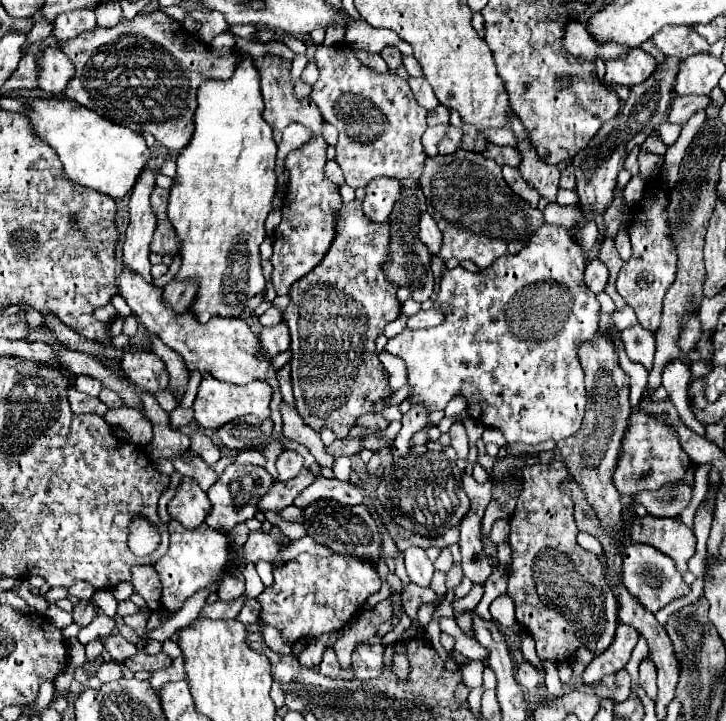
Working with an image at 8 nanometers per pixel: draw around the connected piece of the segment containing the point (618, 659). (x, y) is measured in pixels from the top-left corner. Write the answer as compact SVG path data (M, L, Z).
M619 624L611 646L603 654L599 654L591 664L587 664L587 668L581 676L583 684L599 682L603 676L625 668L635 644L637 644L637 638L639 638L639 632L635 628L631 628L627 624Z

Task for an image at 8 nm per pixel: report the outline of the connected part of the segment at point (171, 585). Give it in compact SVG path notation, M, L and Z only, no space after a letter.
M169 520L169 534L169 550L155 564L155 570L161 578L161 606L167 614L175 614L189 596L211 584L225 570L229 562L229 538L227 534L209 528L207 524L199 524L195 530L187 530L175 520Z

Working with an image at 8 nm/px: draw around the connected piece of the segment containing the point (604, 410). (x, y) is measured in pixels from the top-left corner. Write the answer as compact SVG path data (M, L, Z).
M597 332L593 340L583 342L579 346L579 360L585 370L585 388L587 388L583 424L577 434L561 440L557 446L561 450L565 466L569 468L569 474L585 492L585 500L595 510L595 514L599 514L603 530L611 534L611 530L619 530L623 518L623 506L619 502L619 492L615 490L611 476L619 458L619 446L631 414L627 374L623 374L619 366L619 354L615 354L615 346L611 346L611 338L607 338L607 334Z

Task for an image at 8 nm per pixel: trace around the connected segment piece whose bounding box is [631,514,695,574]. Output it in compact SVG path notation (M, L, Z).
M635 516L631 518L631 540L637 544L647 544L677 562L681 574L687 572L687 562L695 554L695 536L681 520L657 518L657 516Z

